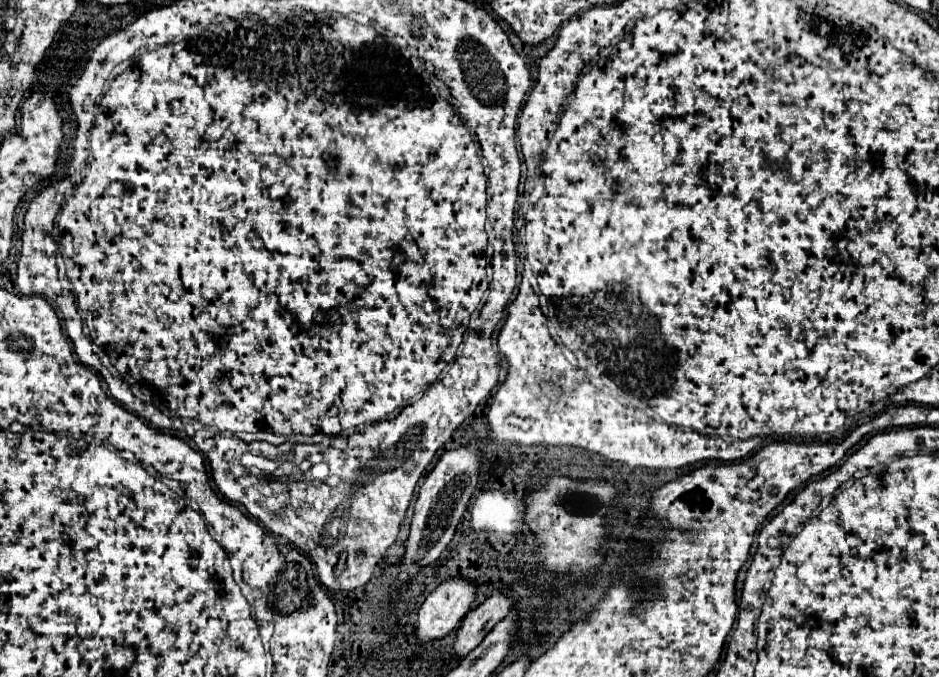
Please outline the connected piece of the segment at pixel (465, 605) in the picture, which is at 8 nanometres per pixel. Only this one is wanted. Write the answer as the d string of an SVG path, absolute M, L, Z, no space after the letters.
M460 578L442 582L420 606L414 624L414 634L420 642L438 640L450 634L470 610L476 594L476 584Z

